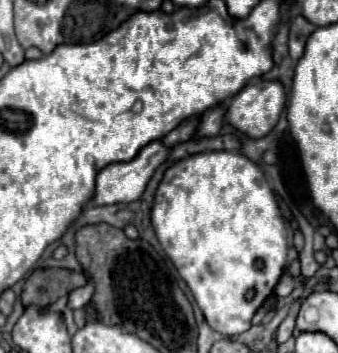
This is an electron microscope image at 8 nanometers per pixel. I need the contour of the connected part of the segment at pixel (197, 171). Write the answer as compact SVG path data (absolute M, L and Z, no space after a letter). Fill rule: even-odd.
M230 151L198 153L180 159L164 173L164 179L158 185L151 210L151 226L164 253L190 287L210 327L226 337L248 331L256 309L272 295L287 267L286 223L262 169L248 157Z

